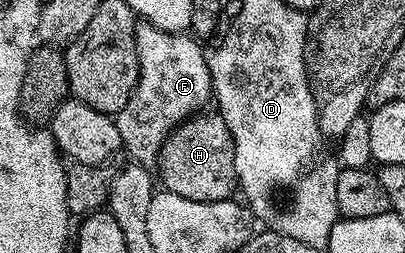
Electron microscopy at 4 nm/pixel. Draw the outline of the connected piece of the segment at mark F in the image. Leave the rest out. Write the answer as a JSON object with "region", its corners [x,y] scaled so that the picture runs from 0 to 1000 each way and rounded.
{"region":[[[365,91],[338,103],[336,186],[343,217],[343,312],[314,407],[284,455],[289,514],[299,538],[299,589],[319,601],[331,640],[360,660],[390,648],[402,565],[447,482],[494,447],[509,427],[514,399],[528,395],[521,281],[509,198],[496,198],[484,158],[464,126],[415,130]]]}

